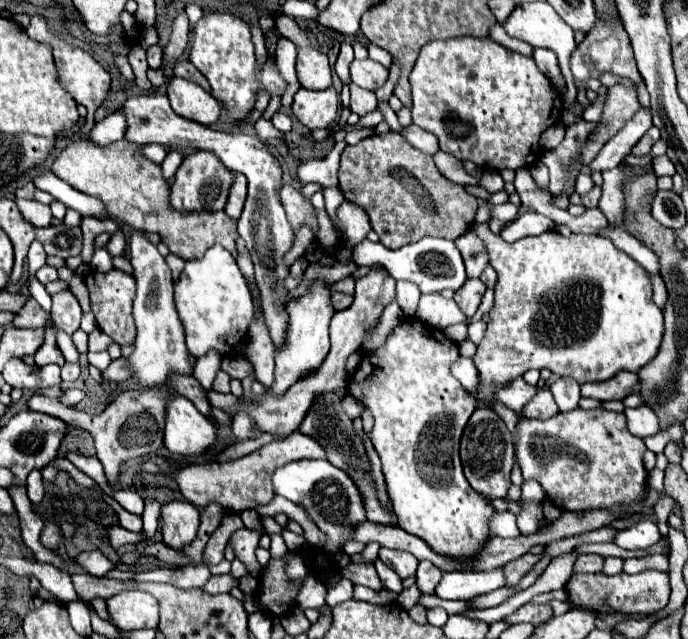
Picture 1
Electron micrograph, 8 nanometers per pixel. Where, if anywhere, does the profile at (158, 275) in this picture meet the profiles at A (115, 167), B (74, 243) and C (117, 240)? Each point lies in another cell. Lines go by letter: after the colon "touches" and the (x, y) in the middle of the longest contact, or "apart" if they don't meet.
A: touches (139, 229)
B: apart
C: touches (126, 243)

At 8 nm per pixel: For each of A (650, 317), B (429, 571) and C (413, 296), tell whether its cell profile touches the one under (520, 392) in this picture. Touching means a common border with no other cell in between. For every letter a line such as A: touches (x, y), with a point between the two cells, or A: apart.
A: touches (503, 384)
B: apart
C: apart

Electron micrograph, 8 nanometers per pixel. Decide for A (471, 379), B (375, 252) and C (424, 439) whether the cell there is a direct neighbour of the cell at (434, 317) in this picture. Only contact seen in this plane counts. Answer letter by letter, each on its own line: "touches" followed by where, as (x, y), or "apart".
A: apart
B: touches (430, 293)
C: touches (426, 323)

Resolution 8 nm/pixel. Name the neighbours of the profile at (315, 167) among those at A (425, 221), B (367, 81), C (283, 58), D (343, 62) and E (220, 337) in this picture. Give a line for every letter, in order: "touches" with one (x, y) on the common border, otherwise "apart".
A: touches (339, 164)
B: apart
C: apart
D: apart
E: apart

